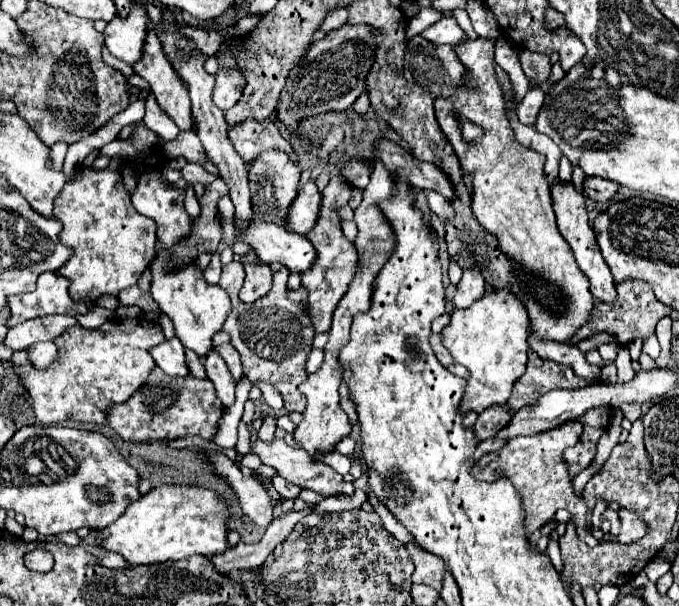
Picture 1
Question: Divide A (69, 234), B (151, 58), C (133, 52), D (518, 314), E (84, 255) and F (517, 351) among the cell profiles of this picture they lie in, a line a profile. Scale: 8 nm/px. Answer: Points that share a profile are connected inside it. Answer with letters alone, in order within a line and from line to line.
A E
B
C
D F

